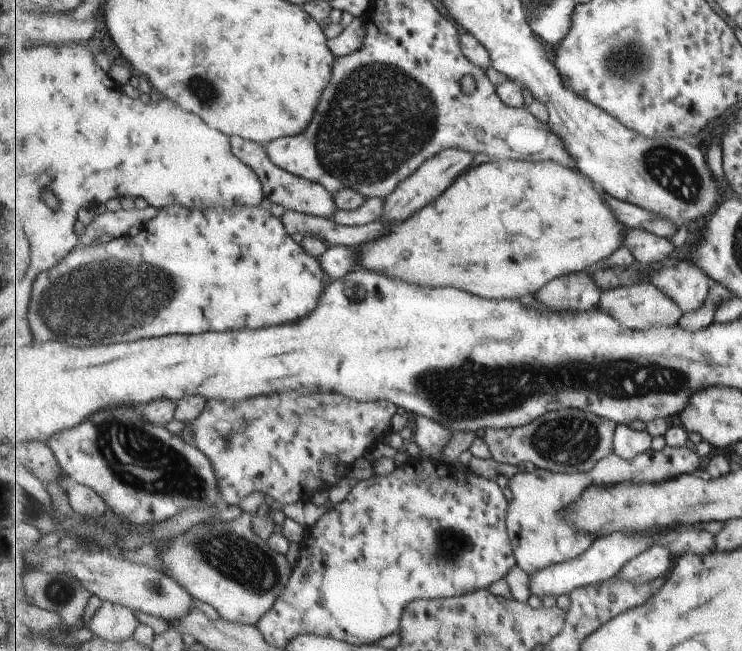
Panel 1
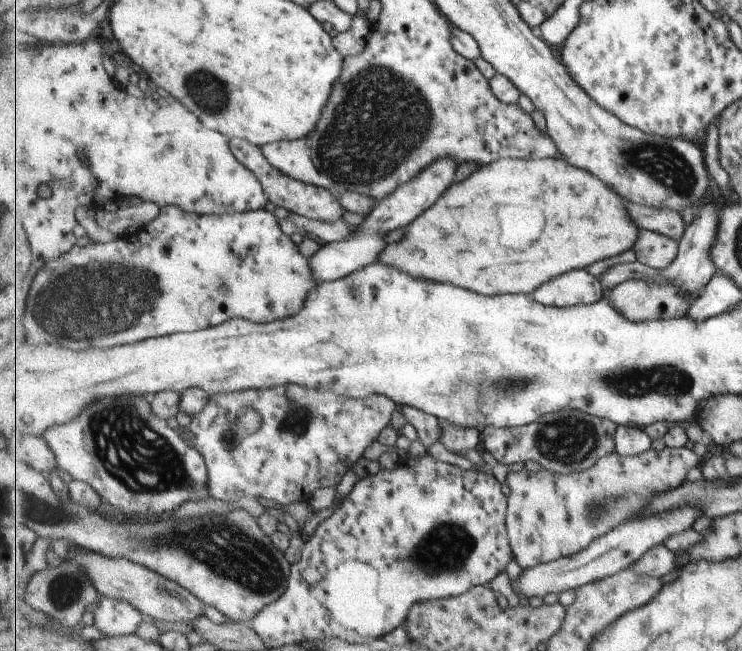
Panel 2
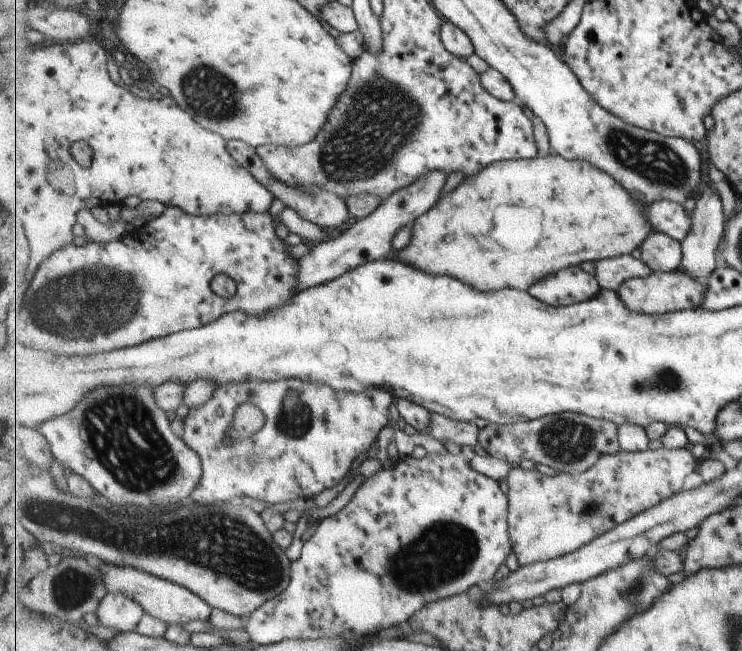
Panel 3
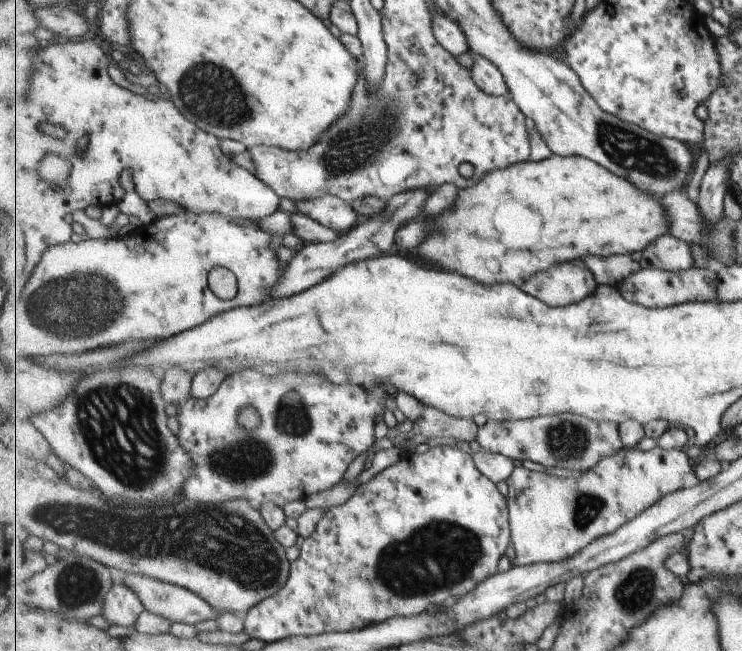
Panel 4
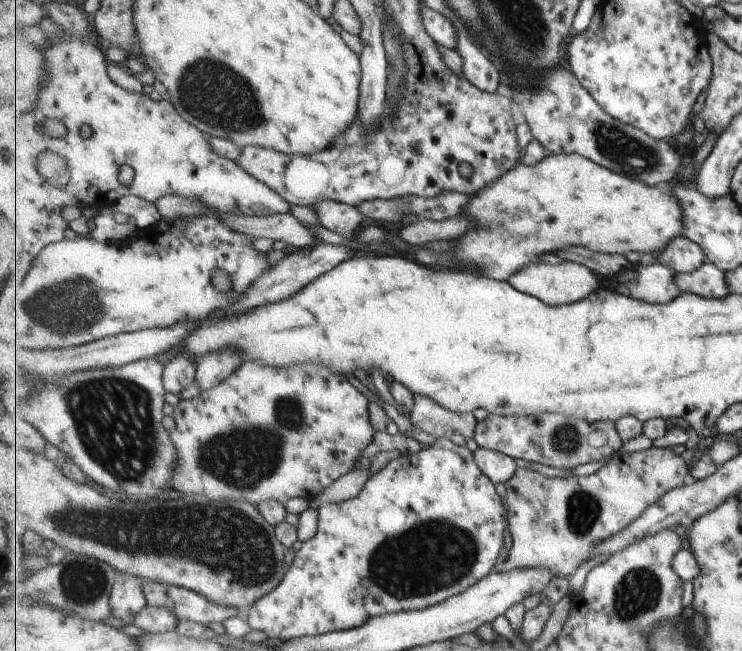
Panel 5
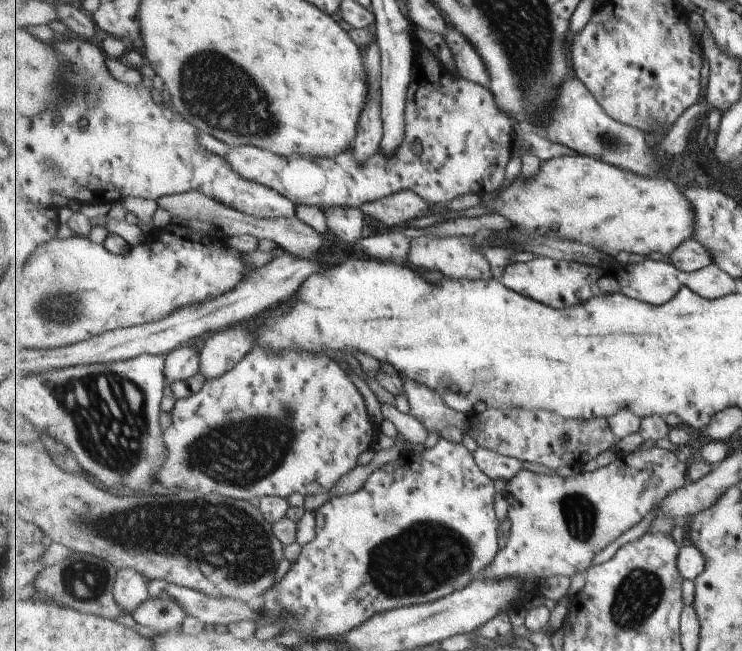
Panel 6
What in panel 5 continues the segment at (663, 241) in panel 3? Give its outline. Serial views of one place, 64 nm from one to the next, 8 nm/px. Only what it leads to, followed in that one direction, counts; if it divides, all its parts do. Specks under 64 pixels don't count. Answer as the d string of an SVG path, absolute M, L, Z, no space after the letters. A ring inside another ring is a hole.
M677 237L666 249L655 253L643 253L640 255L639 264L652 265L659 263L671 267L680 273L688 273L701 268L707 262L703 249L687 237Z

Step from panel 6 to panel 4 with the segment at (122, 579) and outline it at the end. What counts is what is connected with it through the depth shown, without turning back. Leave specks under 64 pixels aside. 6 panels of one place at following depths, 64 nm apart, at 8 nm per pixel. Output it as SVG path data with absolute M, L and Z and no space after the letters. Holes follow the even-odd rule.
M122 582L114 584L104 601L102 614L110 624L129 626L135 629L138 616L145 610L136 594Z

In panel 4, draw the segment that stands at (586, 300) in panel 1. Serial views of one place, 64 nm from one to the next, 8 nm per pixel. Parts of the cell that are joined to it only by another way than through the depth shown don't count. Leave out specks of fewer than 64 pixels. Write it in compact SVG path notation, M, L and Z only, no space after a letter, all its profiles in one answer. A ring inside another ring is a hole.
M561 263L537 273L522 286L525 292L551 306L567 306L597 292L598 282L593 271L577 264Z

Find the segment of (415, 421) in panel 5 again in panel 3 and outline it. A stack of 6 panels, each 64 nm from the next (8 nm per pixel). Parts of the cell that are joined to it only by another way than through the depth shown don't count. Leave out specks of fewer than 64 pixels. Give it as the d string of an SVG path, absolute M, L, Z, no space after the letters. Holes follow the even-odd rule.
M432 413L429 436L439 440L442 444L458 444L473 448L480 444L480 430L475 423L453 420L452 418Z

